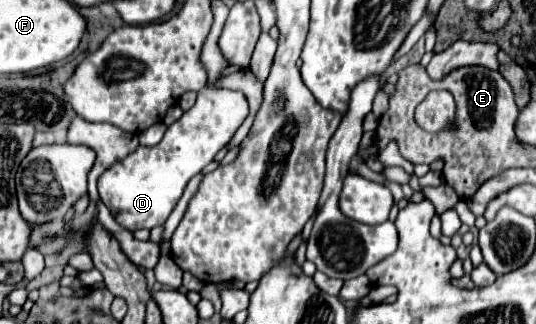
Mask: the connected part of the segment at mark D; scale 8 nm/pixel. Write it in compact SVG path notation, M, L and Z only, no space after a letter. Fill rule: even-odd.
M203 88L197 94L193 108L197 108L197 104L205 104L205 108L225 108L225 114L183 114L167 128L163 140L157 146L137 146L135 152L99 176L97 188L101 200L109 206L115 220L129 232L137 228L151 230L153 226L163 226L181 198L187 182L199 174L203 166L213 162L215 154L233 138L249 114L245 94L235 90Z

